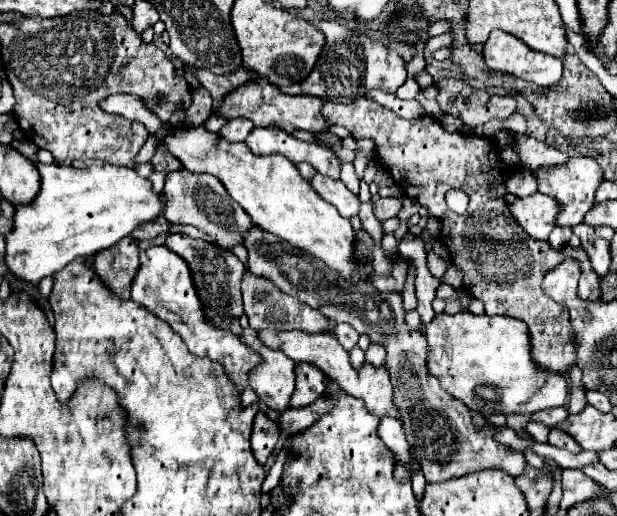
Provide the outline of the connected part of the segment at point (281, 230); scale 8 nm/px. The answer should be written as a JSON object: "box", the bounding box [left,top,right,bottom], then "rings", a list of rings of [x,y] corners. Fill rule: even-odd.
{"box":[162,126,372,282],"rings":[[[206,126],[170,128],[170,134],[162,140],[162,144],[182,162],[186,170],[216,176],[256,226],[324,260],[332,270],[352,282],[368,280],[372,266],[356,264],[352,260],[354,228],[350,220],[342,218],[334,206],[328,206],[328,202],[312,190],[310,182],[302,178],[296,166],[282,154],[256,156],[244,142],[228,142],[216,132],[210,132]]]}

